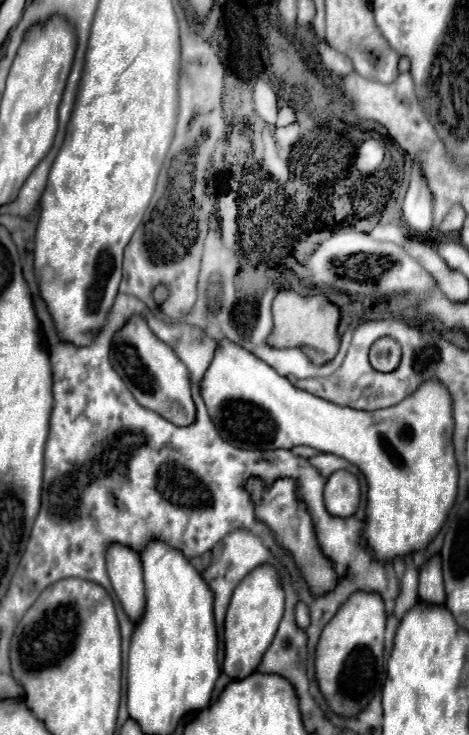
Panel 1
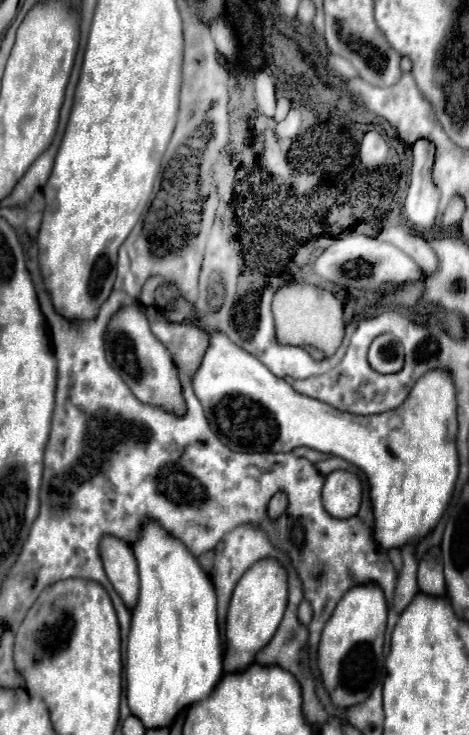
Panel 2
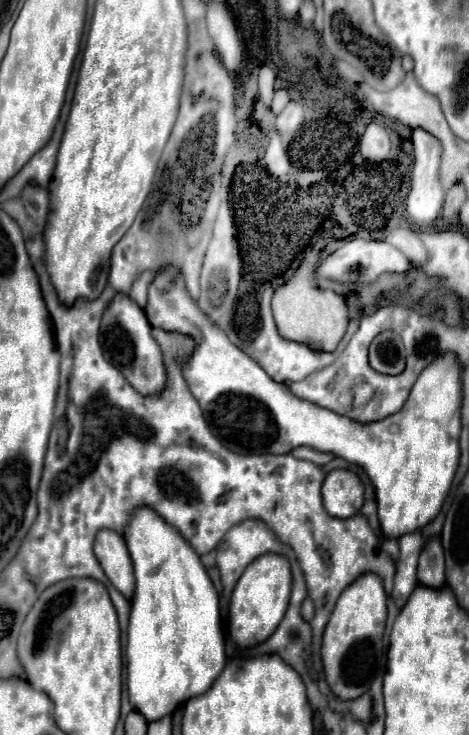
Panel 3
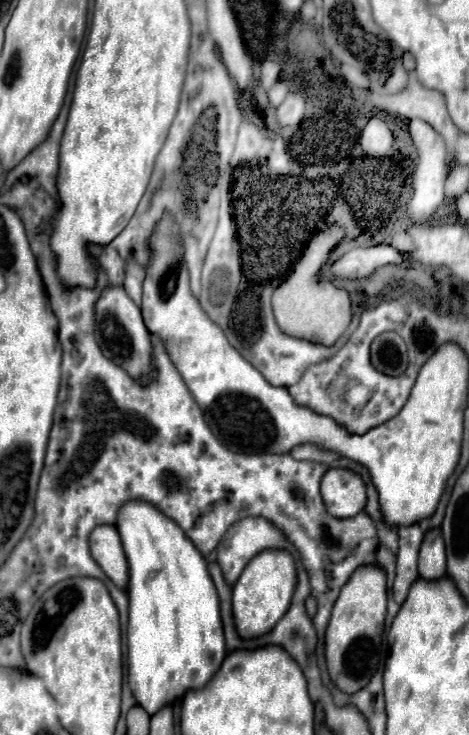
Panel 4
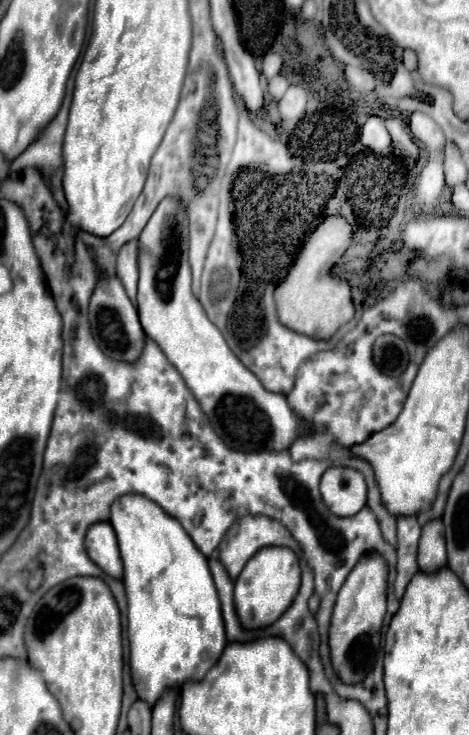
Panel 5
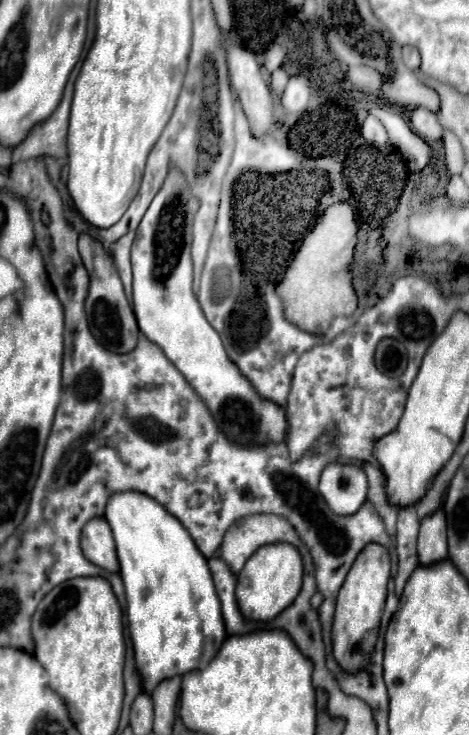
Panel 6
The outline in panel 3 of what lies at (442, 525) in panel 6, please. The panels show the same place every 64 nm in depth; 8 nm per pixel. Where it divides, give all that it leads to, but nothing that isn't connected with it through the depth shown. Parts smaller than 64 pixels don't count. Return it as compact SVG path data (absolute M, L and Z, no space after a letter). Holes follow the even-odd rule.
M440 536L430 538L418 560L418 582L430 588L440 588L444 580L444 550L442 550L442 540Z

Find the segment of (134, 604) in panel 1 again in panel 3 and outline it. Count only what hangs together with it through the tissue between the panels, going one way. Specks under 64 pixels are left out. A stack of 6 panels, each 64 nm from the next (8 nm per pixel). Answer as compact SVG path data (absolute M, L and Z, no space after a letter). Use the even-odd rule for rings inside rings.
M108 528L98 530L94 540L94 556L98 558L104 574L114 584L114 588L130 600L134 592L134 578L132 560L130 554L126 552L124 538Z

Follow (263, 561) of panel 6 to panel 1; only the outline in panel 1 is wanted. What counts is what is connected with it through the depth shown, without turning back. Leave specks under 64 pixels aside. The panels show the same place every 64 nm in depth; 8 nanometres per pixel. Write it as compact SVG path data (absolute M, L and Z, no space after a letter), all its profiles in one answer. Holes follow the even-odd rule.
M272 564L256 566L236 586L228 612L226 612L226 622L224 622L226 646L224 646L222 670L230 678L246 678L258 668L260 658L264 656L264 652L274 640L282 614L284 614L284 588L282 588L276 568Z

